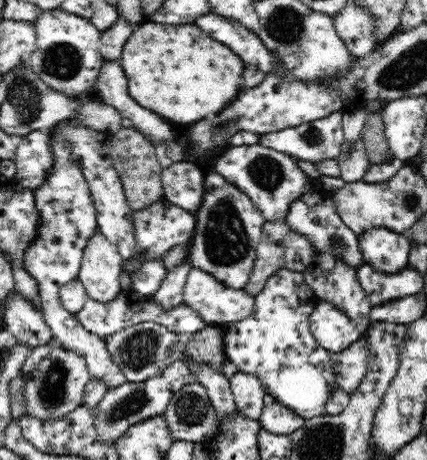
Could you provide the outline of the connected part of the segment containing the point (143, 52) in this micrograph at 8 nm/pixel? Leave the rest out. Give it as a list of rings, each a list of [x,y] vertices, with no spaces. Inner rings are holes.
[[[146,21],[136,26],[130,38],[124,44],[120,56],[120,65],[128,77],[128,93],[140,106],[158,112],[164,118],[174,122],[198,122],[208,114],[222,112],[240,92],[240,80],[244,66],[247,66],[230,47],[204,33],[200,27],[190,23],[187,25],[172,26]]]

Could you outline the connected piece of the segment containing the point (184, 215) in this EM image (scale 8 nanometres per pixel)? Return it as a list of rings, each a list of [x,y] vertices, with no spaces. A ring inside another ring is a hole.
[[[162,200],[150,207],[133,212],[133,225],[136,238],[135,258],[144,261],[161,259],[173,247],[177,245],[189,246],[196,233],[197,219],[195,212],[186,211],[183,208]]]

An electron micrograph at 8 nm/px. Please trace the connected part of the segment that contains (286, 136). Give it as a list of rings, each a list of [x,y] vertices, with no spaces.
[[[334,111],[328,116],[312,122],[284,128],[284,130],[279,130],[278,132],[258,134],[258,145],[284,152],[292,158],[307,160],[313,164],[321,160],[339,159],[341,144],[344,142],[344,133],[342,130],[343,113],[344,111]]]

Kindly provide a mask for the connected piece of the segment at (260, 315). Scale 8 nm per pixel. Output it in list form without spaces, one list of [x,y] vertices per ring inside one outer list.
[[[285,266],[256,294],[253,311],[224,329],[227,360],[260,379],[268,395],[305,419],[326,415],[327,400],[337,389],[331,354],[317,344],[310,330],[309,318],[318,300],[303,274]]]

